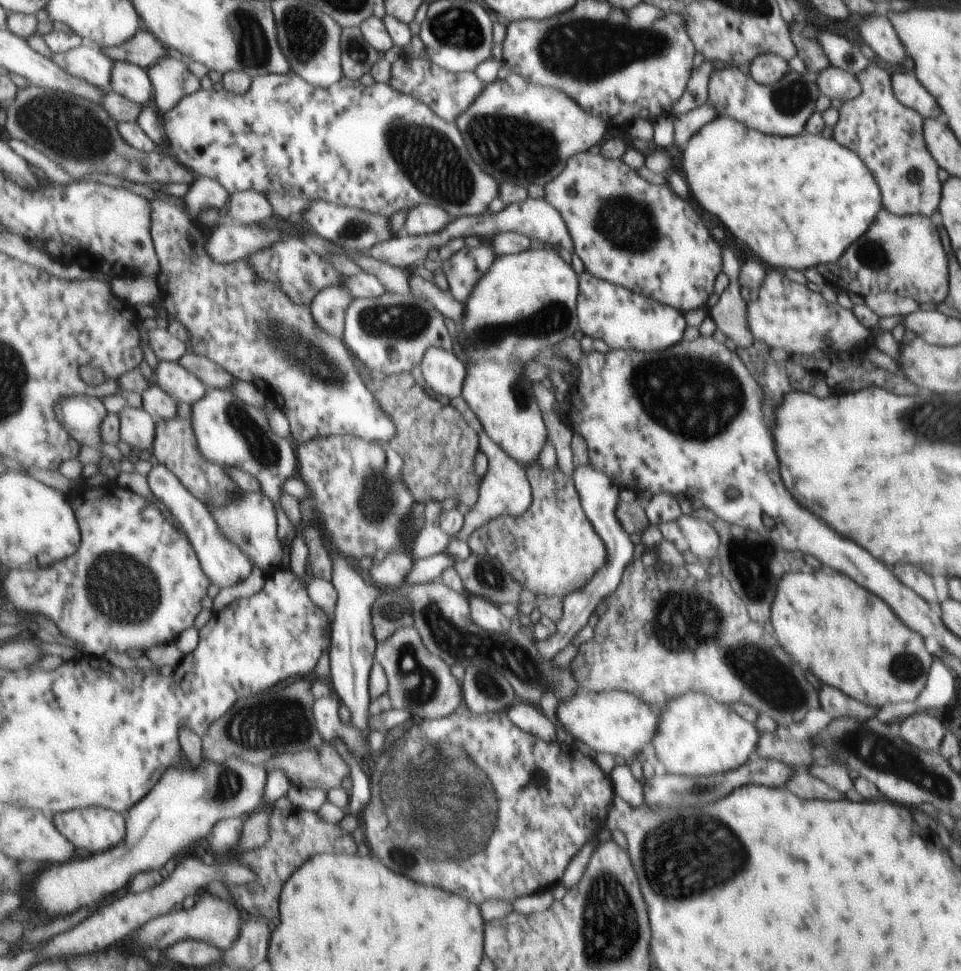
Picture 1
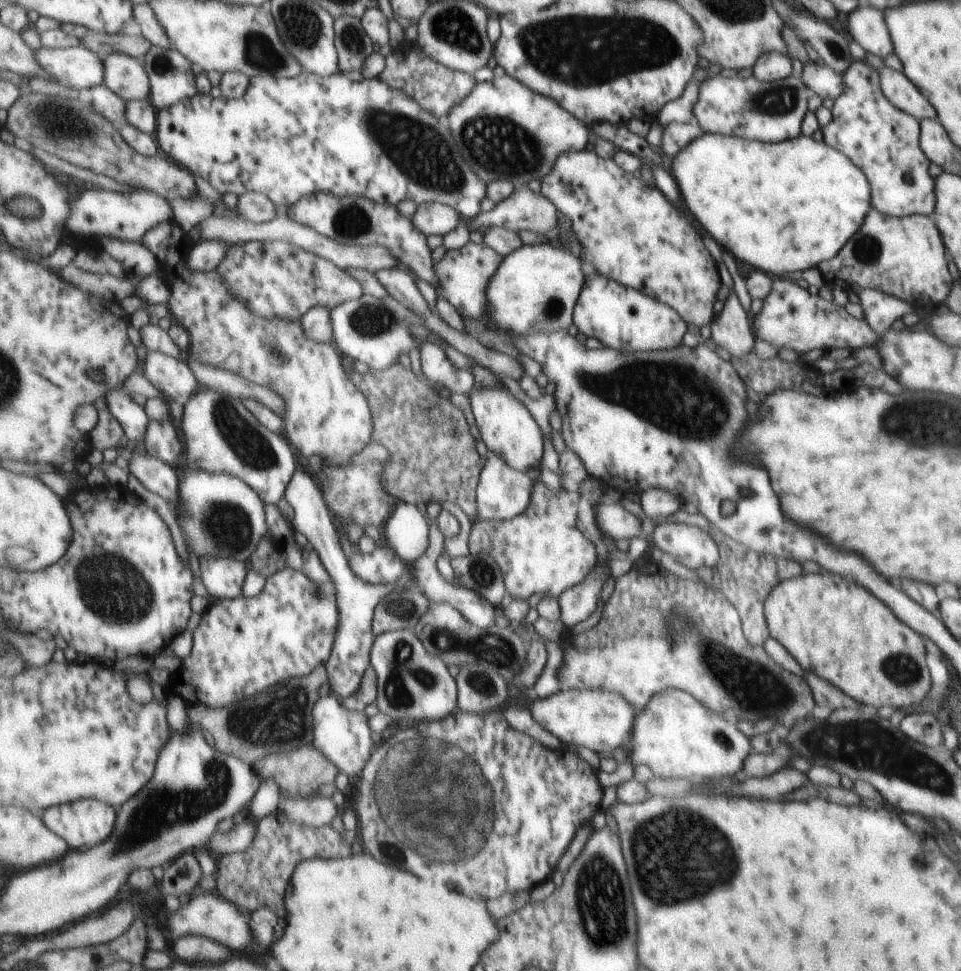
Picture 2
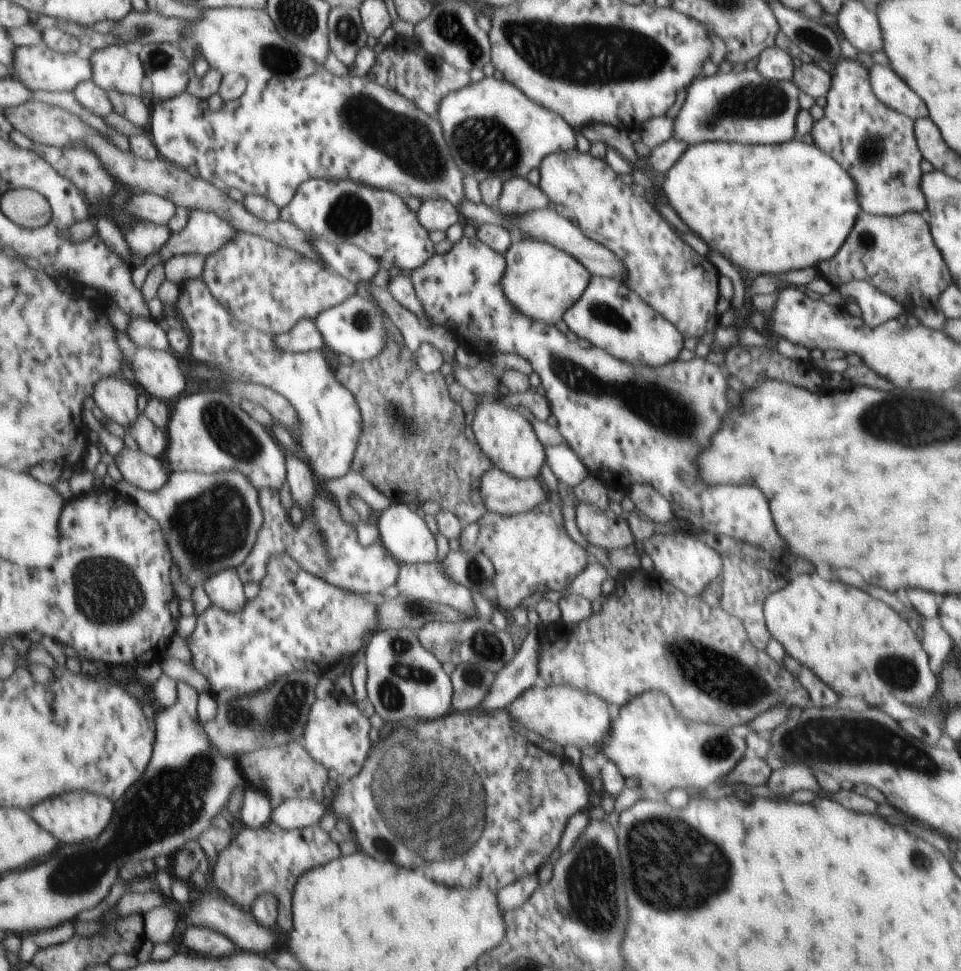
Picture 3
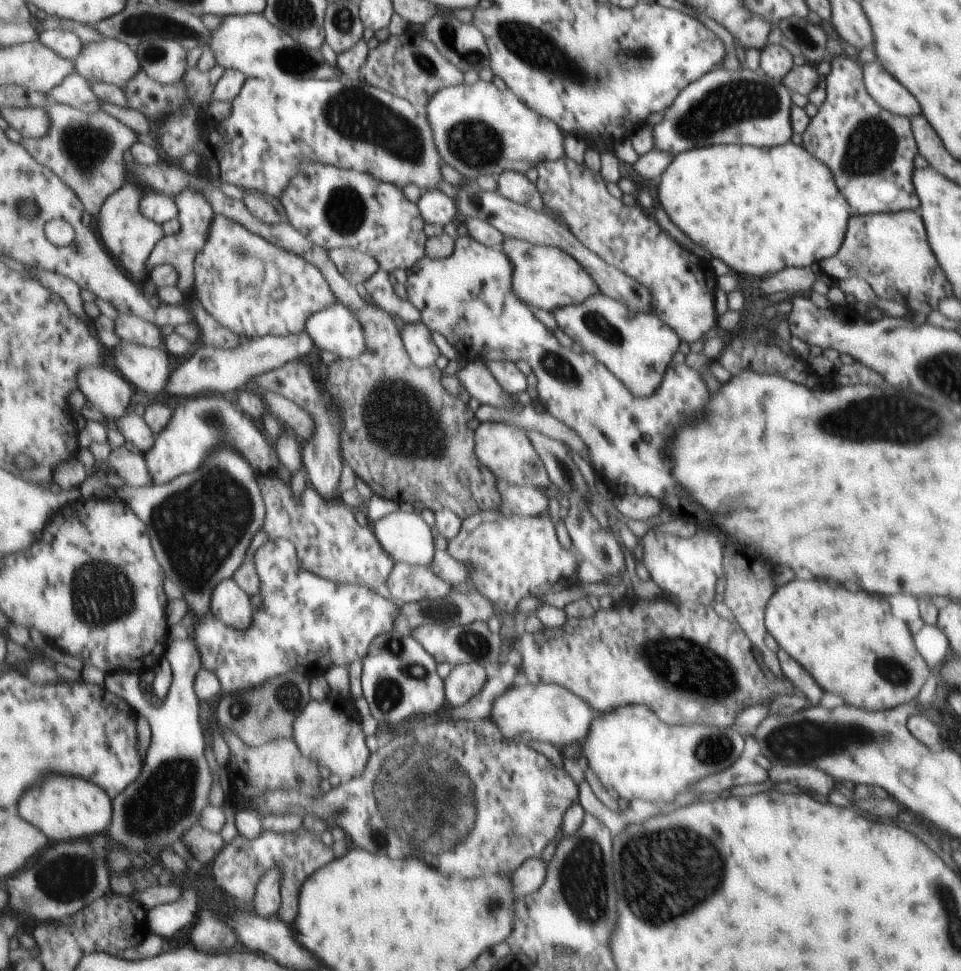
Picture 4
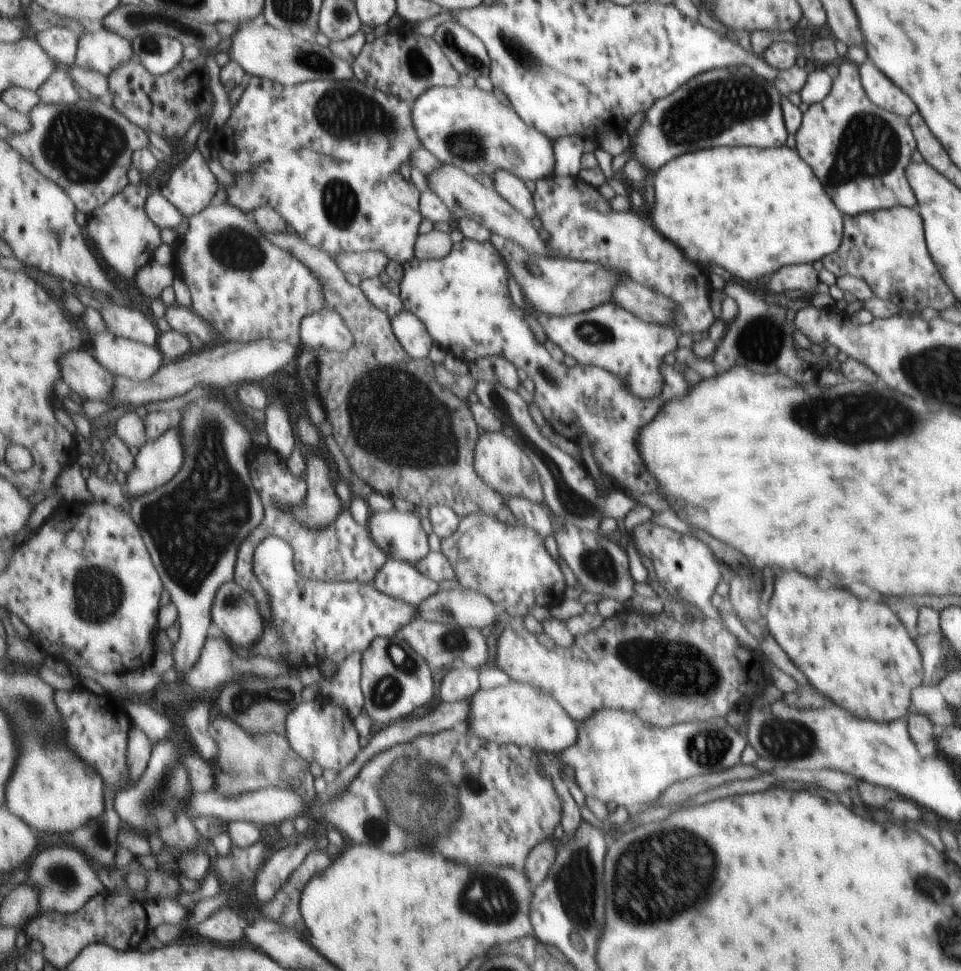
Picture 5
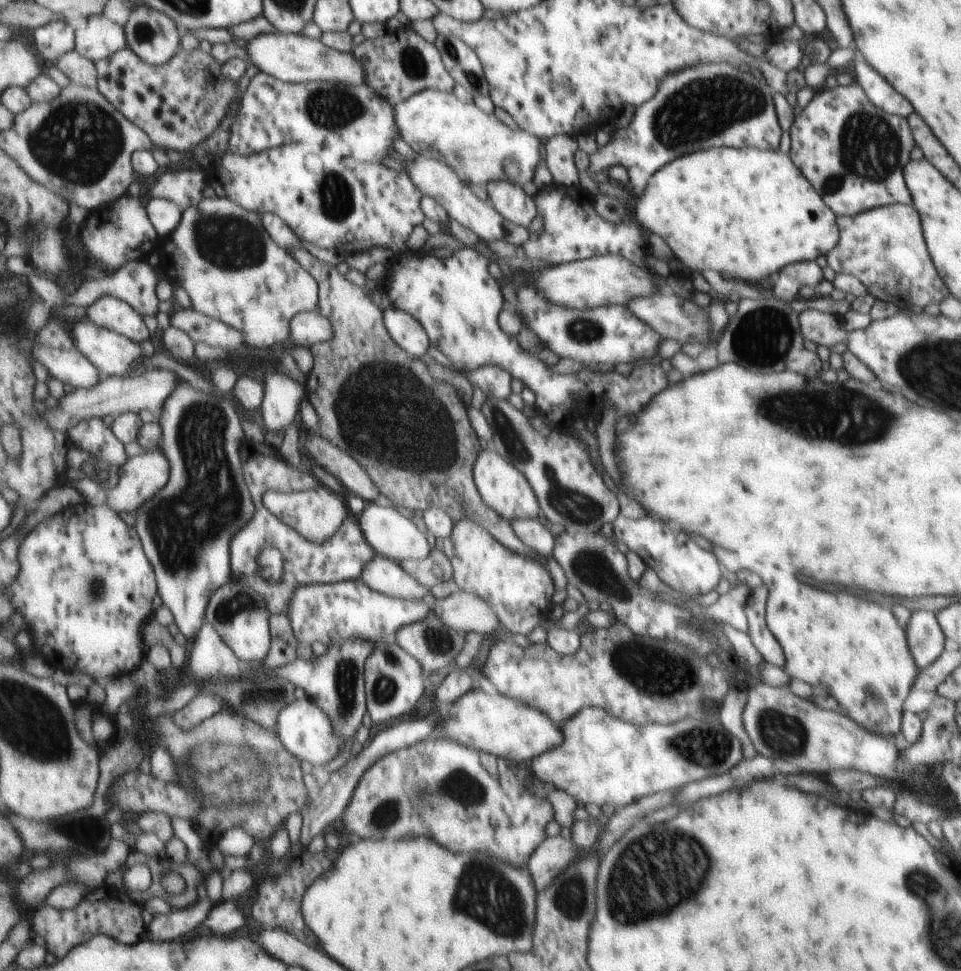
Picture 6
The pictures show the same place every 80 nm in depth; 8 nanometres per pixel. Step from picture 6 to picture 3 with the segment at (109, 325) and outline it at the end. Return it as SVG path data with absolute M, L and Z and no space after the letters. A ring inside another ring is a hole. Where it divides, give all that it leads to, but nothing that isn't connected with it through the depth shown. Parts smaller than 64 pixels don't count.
M149 317L129 318L126 334L137 347L162 351L171 350L168 332L165 332L159 326L157 320L150 319Z

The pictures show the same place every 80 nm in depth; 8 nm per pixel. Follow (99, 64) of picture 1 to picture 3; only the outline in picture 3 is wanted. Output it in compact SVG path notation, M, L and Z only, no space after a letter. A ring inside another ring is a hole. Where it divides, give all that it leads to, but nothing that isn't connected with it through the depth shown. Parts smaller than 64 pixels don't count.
M43 40L36 45L17 47L10 64L12 74L30 91L67 92L83 81L91 81L93 69L87 50L79 53L62 53L47 46Z

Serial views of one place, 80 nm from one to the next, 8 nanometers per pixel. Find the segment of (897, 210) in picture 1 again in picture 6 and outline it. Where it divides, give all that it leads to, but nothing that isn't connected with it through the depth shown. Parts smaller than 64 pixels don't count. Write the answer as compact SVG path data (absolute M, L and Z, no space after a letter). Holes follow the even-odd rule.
M856 81L850 86L837 85L816 93L792 120L788 133L788 156L835 216L853 216L880 206L912 203L902 176L905 162L909 160L909 148L913 148L914 137L909 121L875 106Z

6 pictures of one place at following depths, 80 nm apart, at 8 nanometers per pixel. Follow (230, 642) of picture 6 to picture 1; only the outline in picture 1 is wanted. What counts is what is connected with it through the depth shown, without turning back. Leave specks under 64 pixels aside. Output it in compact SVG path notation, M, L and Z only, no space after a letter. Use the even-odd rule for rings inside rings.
M151 461L149 464L141 464L140 468L142 468L143 473L146 473L152 494L166 505L170 514L189 536L211 584L215 584L219 589L241 584L253 570L253 566L249 562L250 558L242 548L233 544L220 532L218 524L214 521L214 516L211 516L205 503L193 496L191 491L179 480L179 477L165 465Z

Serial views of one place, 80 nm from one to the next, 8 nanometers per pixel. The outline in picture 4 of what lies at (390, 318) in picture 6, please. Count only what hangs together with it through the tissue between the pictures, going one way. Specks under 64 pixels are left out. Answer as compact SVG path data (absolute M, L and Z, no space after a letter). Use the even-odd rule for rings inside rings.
M407 323L400 332L406 349L416 365L424 369L435 364L435 360L441 356L439 346L435 344L433 336L425 323Z

